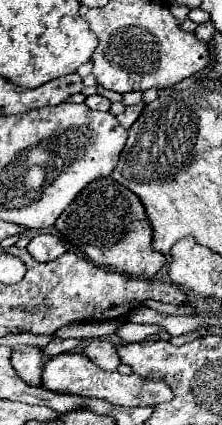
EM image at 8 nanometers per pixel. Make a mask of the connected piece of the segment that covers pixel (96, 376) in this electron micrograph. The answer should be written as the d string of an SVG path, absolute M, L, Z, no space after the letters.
M62 353L56 355L42 365L42 385L52 389L54 393L70 393L70 395L84 395L84 397L98 397L112 405L120 407L136 407L136 405L158 405L166 403L174 397L170 387L164 381L150 381L136 373L120 375L118 371L102 371L98 369L86 355L82 353Z

